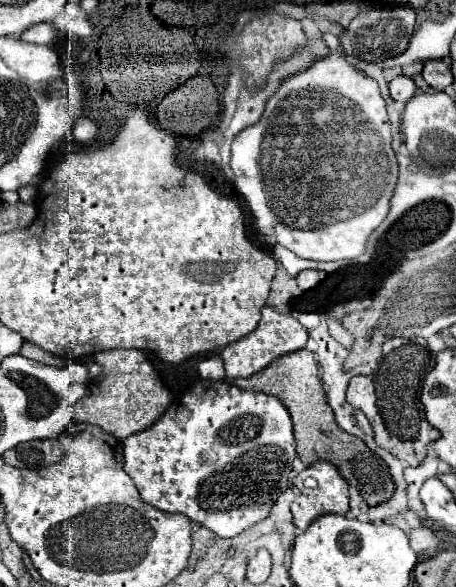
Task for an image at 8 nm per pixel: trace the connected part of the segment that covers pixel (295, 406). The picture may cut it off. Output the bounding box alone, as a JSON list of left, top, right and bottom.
[224,349,394,505]

